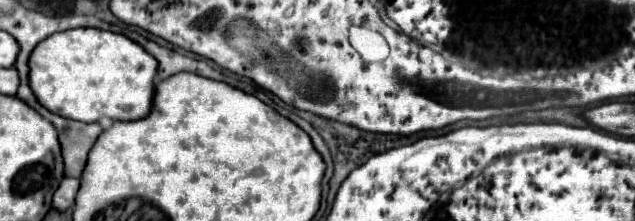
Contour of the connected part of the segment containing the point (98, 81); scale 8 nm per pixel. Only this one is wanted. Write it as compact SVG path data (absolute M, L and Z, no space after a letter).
M74 28L52 34L34 48L30 56L30 88L38 102L44 102L48 110L70 120L98 122L104 116L112 120L140 120L146 118L152 108L156 70L156 58L130 38L98 28Z

